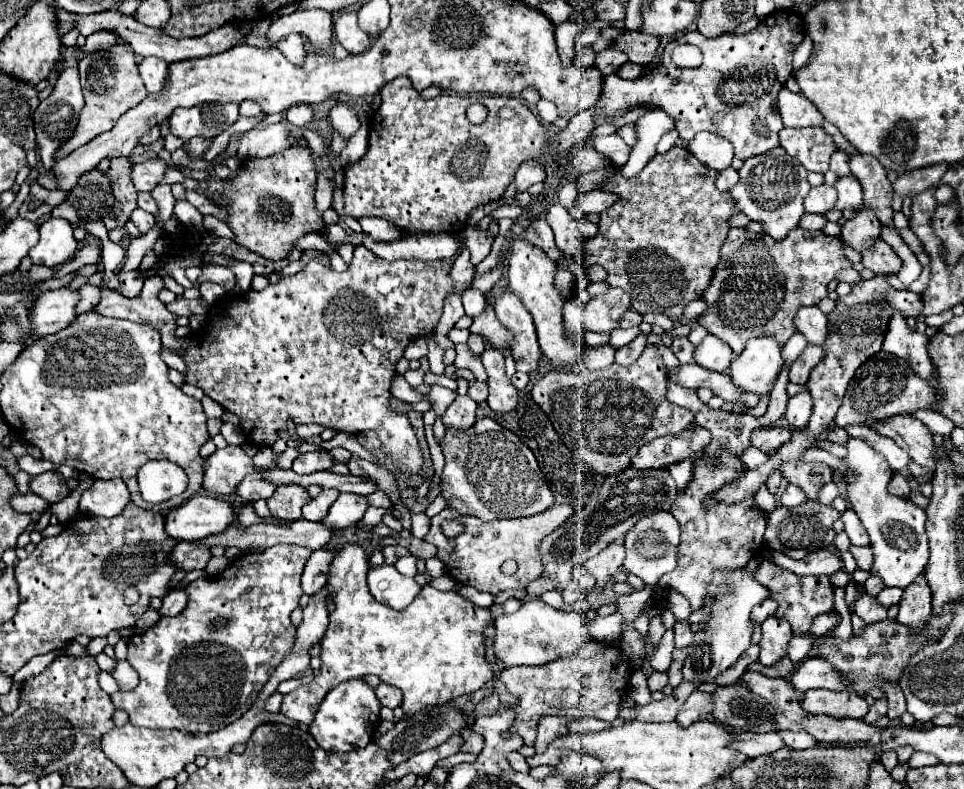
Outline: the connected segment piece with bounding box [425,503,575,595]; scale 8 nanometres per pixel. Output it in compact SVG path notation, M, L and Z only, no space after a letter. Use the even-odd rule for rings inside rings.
M555 503L539 515L519 517L519 519L497 519L497 521L483 523L477 517L461 517L453 509L445 507L439 515L431 519L431 529L425 535L425 541L437 547L437 559L445 563L447 575L453 577L459 585L471 585L477 591L487 591L491 595L497 595L499 591L507 591L507 589L527 589L527 585L543 573L537 545L545 535L555 531L573 513L575 509L571 505ZM443 521L459 521L463 523L465 531L459 533L457 537L447 537L441 529ZM507 559L515 559L519 565L513 575L505 575L501 571L501 565Z

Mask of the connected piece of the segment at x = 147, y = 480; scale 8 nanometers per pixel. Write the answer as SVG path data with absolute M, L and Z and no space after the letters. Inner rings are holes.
M147 461L137 475L139 493L149 503L163 503L187 487L185 471L171 461Z

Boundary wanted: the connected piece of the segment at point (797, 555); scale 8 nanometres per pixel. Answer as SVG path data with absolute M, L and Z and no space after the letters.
M805 501L793 509L789 507L777 507L771 513L771 521L773 525L767 525L765 531L765 543L779 553L785 553L793 559L803 559L807 553L813 553L817 549L825 549L829 545L833 545L835 539L835 531L833 531L833 521L839 519L841 515L827 505L821 505L819 501Z

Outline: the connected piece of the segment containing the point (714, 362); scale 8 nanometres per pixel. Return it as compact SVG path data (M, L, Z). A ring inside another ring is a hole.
M707 335L697 347L695 347L695 361L705 367L705 369L713 369L713 371L727 371L731 361L733 361L733 351L729 349L729 345L725 345L721 339Z

